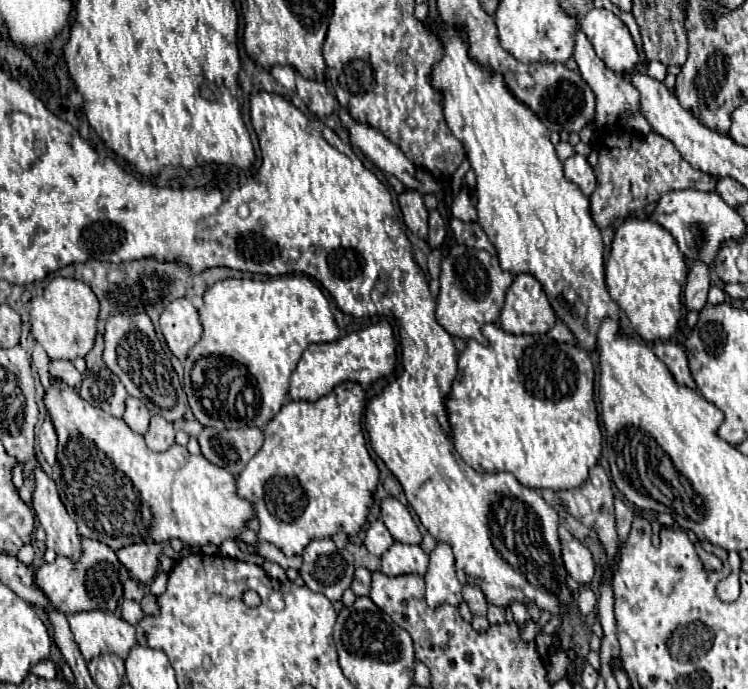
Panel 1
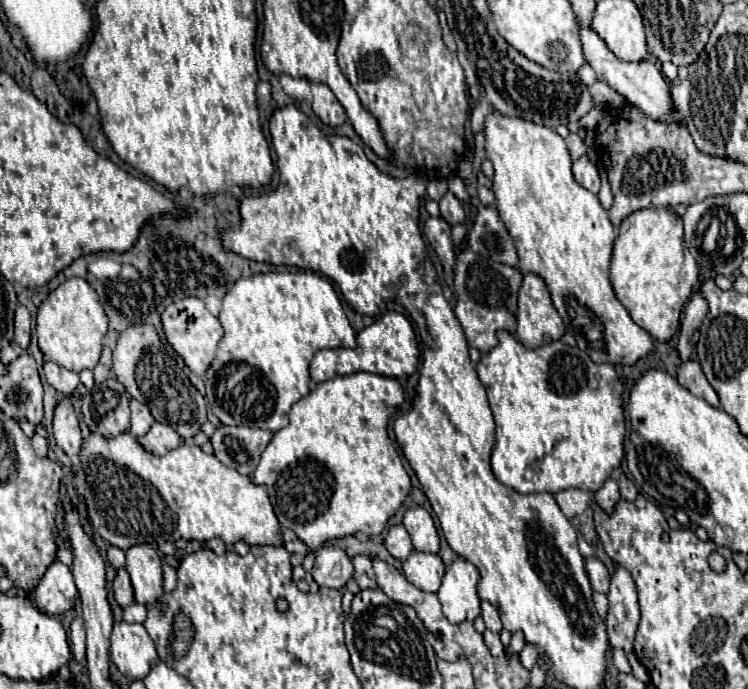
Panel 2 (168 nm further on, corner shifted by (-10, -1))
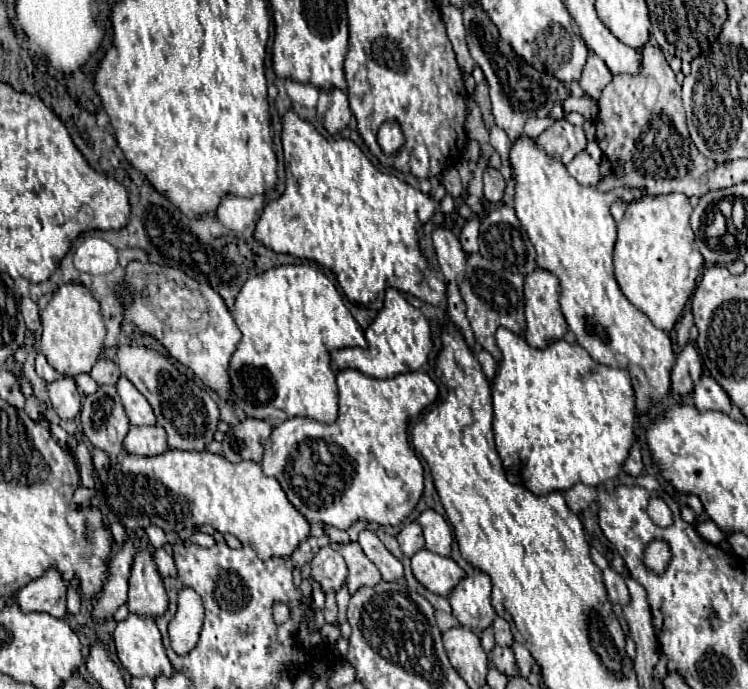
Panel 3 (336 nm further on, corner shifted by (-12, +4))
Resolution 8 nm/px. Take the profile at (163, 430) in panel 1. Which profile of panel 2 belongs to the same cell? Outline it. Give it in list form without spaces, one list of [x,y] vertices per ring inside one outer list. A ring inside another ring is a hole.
[[[154,423],[154,425],[150,427],[148,435],[140,437],[138,443],[140,443],[146,451],[150,451],[152,455],[166,455],[168,451],[176,449],[176,447],[182,443],[182,439],[180,439],[180,435],[178,435],[172,427],[162,425],[162,423]]]

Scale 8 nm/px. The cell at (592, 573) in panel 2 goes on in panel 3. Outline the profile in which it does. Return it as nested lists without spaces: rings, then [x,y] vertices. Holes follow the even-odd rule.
[[[612,568],[602,570],[602,576],[604,576],[608,600],[610,600],[610,602],[616,602],[616,604],[628,602],[628,588],[626,588],[626,584],[624,584],[624,578],[622,578],[618,572],[614,572]]]

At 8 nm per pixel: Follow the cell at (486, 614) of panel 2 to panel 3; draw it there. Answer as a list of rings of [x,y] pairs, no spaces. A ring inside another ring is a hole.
[[[496,616],[496,618],[494,618],[494,624],[492,624],[492,628],[494,628],[496,644],[500,644],[500,646],[510,646],[510,644],[512,644],[512,634],[510,634],[510,624],[508,624],[508,622],[504,620],[504,618]]]

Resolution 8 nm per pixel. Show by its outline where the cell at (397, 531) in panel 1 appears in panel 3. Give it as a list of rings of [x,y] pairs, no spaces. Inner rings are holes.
[[[424,510],[418,520],[424,532],[424,540],[426,540],[426,548],[430,552],[436,552],[440,556],[450,556],[450,548],[452,548],[452,534],[450,528],[446,524],[446,520],[434,512],[434,510]]]

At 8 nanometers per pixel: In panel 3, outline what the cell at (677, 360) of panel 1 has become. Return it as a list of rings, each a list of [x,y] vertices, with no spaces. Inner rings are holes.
[[[702,376],[698,380],[698,384],[694,386],[694,392],[692,392],[692,398],[694,398],[694,406],[698,410],[720,410],[720,412],[728,414],[730,406],[732,406],[728,394],[710,376]]]

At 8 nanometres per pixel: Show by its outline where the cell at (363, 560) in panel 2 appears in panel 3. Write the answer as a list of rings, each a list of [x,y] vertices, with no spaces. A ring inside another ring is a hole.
[[[352,542],[352,544],[340,544],[336,550],[344,556],[348,564],[348,590],[354,594],[362,586],[376,586],[380,582],[380,572],[374,566],[374,562],[362,552],[362,548]]]

